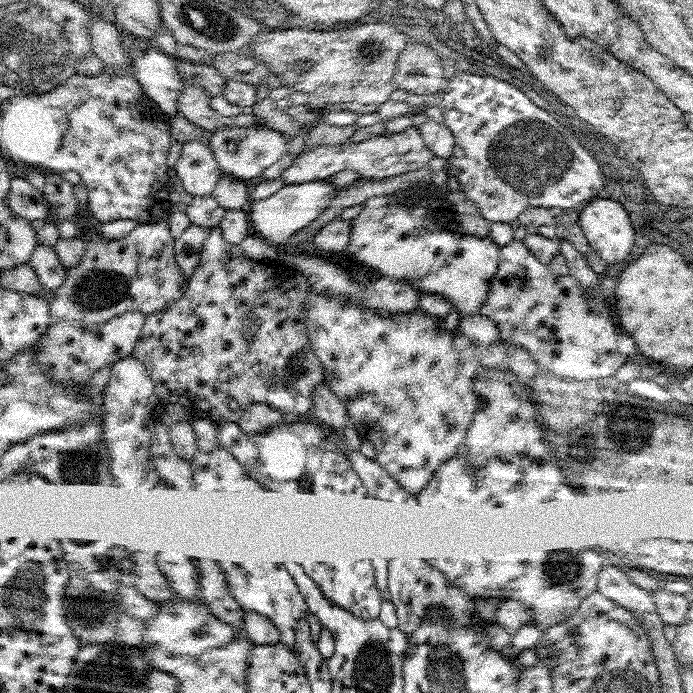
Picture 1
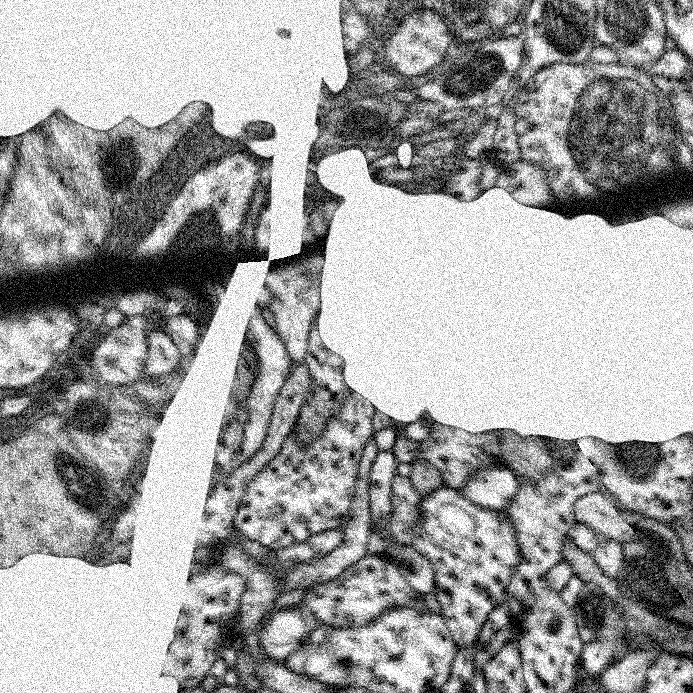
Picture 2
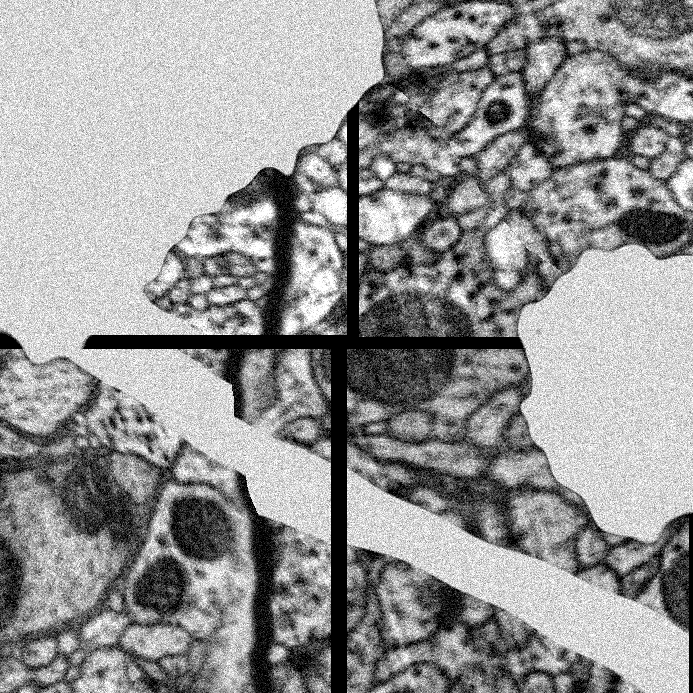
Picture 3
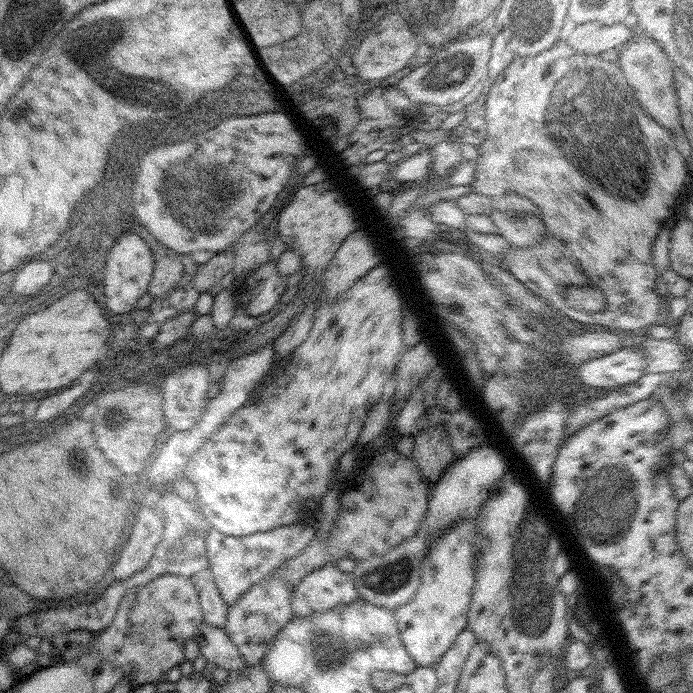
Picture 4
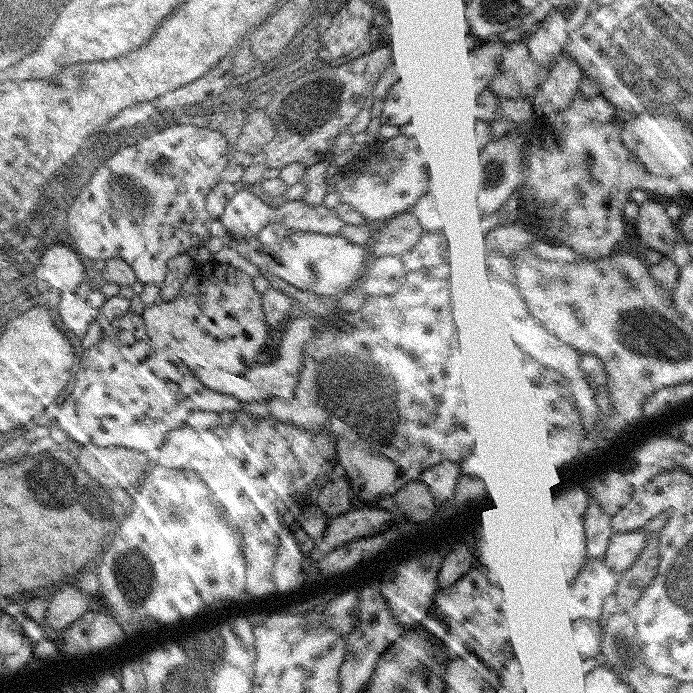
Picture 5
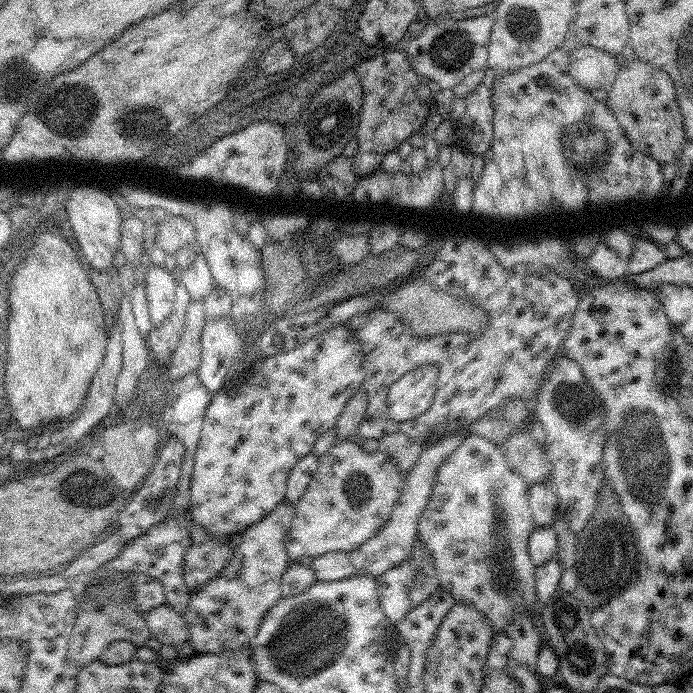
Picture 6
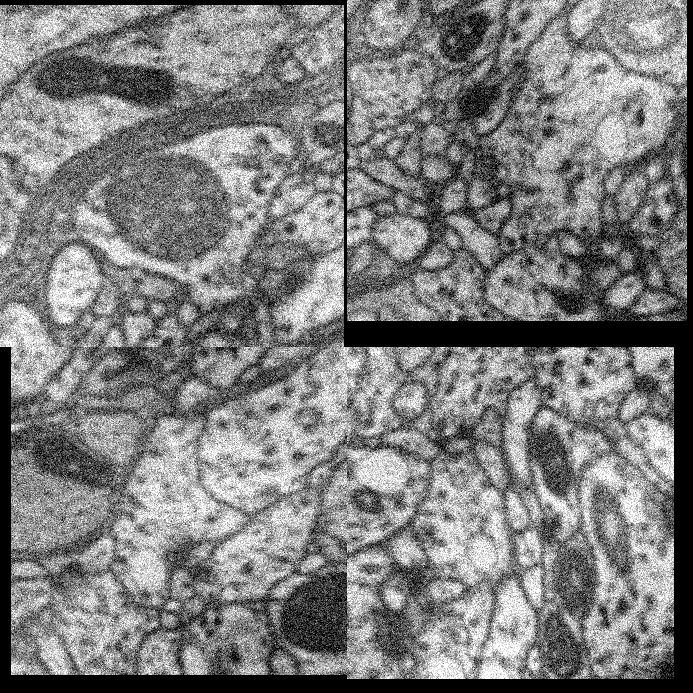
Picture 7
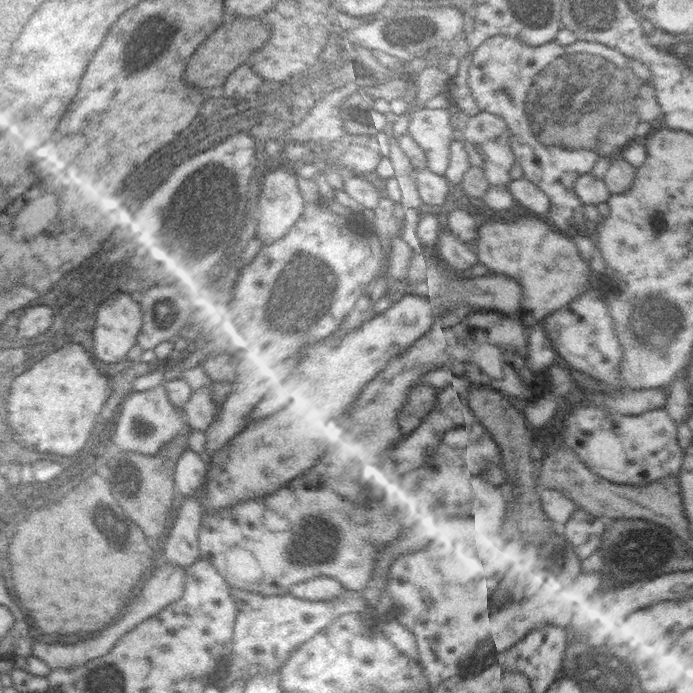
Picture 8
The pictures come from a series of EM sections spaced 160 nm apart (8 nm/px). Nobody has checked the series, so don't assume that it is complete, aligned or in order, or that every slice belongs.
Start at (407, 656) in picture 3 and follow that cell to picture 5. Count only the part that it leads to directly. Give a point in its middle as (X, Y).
(483, 620)

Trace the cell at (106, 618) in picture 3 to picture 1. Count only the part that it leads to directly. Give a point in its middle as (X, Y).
(671, 607)

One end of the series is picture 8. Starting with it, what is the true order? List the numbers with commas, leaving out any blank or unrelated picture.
8, 2, 4, 6, 7, 1, 5, 3

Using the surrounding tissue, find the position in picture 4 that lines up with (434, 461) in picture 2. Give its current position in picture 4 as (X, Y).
(448, 443)

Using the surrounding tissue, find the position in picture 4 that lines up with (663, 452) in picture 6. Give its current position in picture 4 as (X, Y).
(629, 520)

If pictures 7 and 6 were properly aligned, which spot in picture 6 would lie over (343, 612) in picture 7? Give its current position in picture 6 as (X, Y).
(323, 635)

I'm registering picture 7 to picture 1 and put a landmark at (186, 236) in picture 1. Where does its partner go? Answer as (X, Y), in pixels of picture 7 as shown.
(495, 244)

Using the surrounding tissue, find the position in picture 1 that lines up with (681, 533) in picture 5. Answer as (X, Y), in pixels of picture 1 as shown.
(43, 576)

